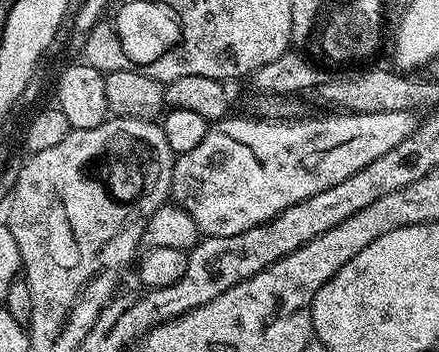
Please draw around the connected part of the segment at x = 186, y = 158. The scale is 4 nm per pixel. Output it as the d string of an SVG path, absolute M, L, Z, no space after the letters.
M407 111L382 113L338 112L333 117L313 117L310 121L252 121L249 117L226 116L210 124L203 143L186 153L176 154L171 175L169 196L172 204L183 207L195 219L198 234L205 237L243 235L251 227L278 217L287 207L351 179L355 171L375 163L393 147L399 147L407 135L417 128L419 121Z

